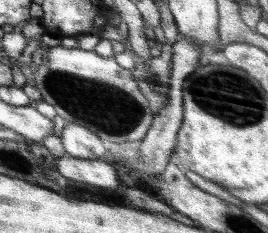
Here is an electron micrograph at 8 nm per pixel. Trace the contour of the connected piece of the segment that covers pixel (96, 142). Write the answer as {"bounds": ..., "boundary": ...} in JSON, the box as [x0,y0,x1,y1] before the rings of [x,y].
{"bounds":[61,122,108,160],"boundary":[[[67,122],[62,131],[61,140],[69,156],[87,160],[108,157],[108,148],[99,134],[92,133],[87,126],[76,122]]]}

